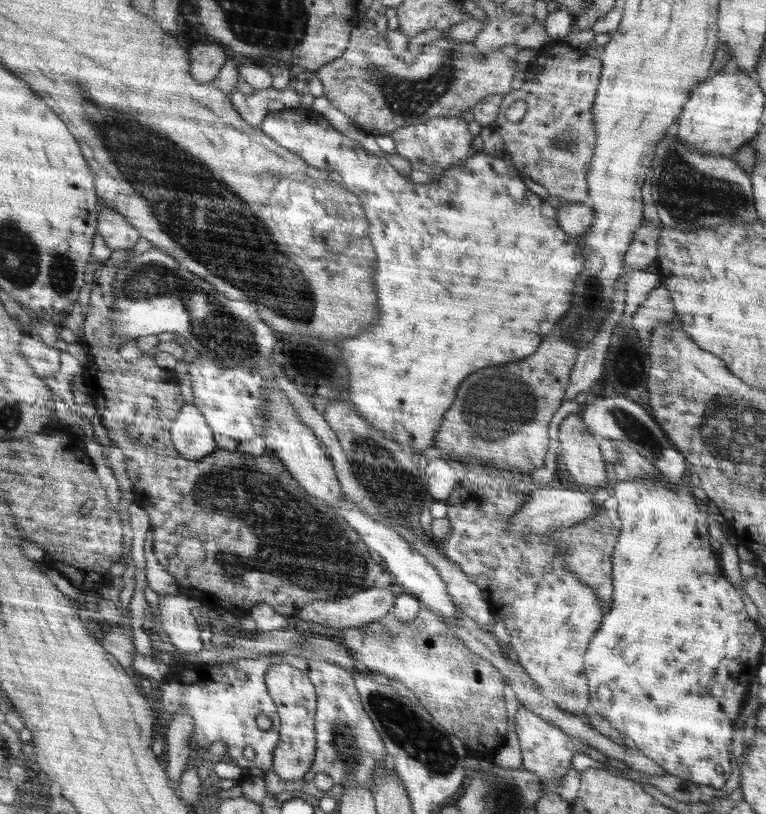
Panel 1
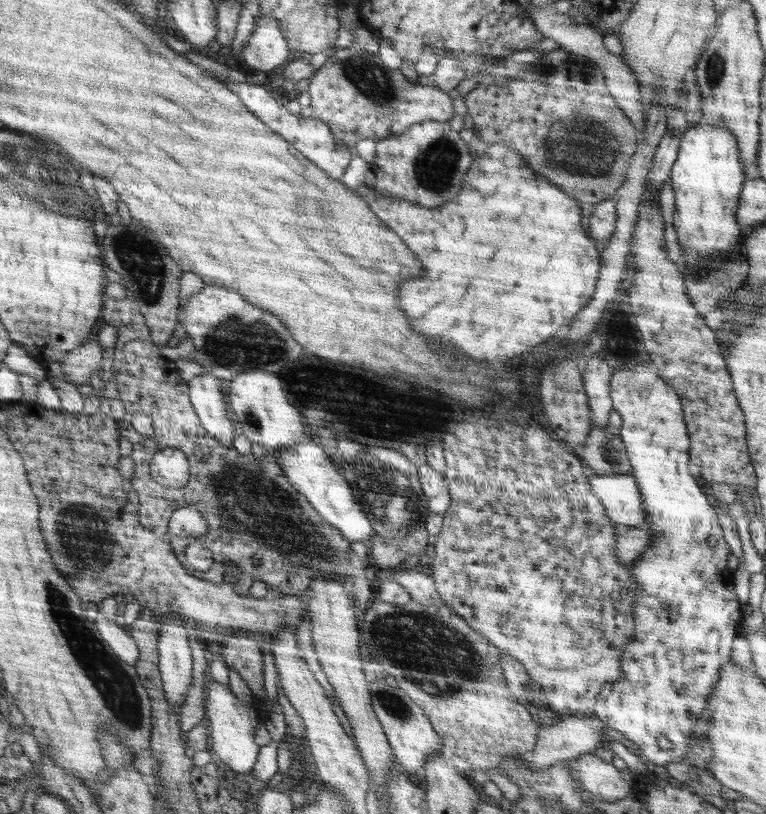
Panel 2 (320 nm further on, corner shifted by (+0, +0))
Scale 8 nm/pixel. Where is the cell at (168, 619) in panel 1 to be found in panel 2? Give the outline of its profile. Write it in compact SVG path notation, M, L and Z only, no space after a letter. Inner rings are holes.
M206 672L204 680L205 716L210 724L208 748L236 773L251 774L259 753L259 746L254 741L254 731L261 719L252 707L244 706L230 689L216 683L210 672Z

